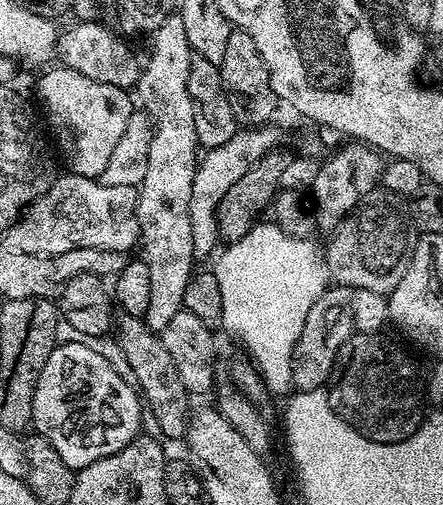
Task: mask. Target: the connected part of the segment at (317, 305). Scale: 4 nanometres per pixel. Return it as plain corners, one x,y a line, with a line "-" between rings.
329,285
308,310
307,319
291,355
291,377
296,390
315,391
328,384
339,349
355,331
351,313
352,296
350,288

